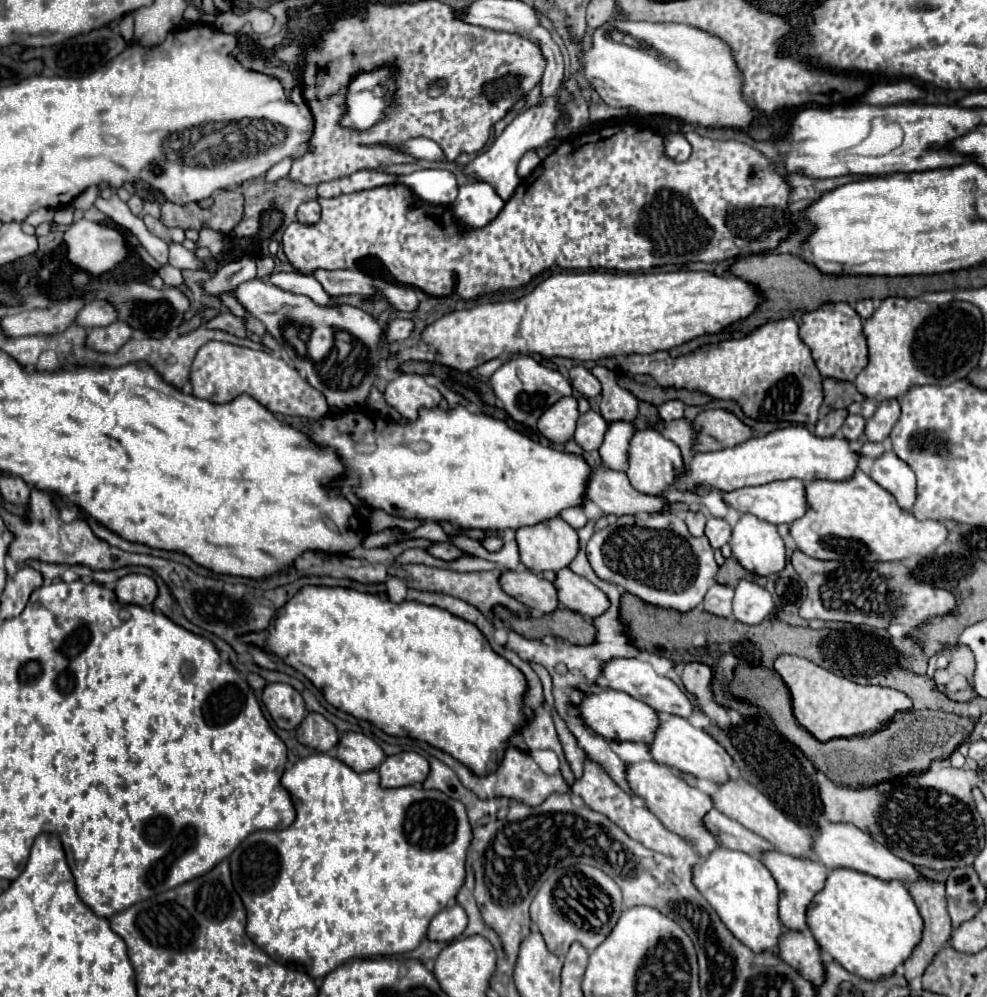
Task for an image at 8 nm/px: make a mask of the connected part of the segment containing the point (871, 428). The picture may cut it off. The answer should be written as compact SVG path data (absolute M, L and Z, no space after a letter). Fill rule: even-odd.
M897 399L883 401L877 407L875 415L867 421L867 427L865 427L867 441L885 441L895 425L895 421L899 419L899 415L901 415L901 407L899 407Z

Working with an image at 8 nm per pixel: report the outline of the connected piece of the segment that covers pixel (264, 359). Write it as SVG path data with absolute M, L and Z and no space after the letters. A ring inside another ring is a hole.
M209 341L195 355L191 369L193 395L213 403L227 403L241 393L247 393L275 415L293 415L303 419L319 419L329 413L329 405L321 391L313 389L293 367L267 351L255 351L231 343Z

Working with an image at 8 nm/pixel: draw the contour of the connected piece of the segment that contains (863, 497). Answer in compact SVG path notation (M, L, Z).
M861 469L845 481L811 481L807 485L809 511L791 523L791 537L797 549L815 559L835 561L903 561L913 555L933 553L945 539L947 527L941 521L919 521L903 511L895 497L879 487Z

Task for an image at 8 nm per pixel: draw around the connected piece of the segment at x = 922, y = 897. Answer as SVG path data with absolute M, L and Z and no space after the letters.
M917 879L917 881L911 881L907 883L907 889L925 921L925 927L923 927L923 937L921 937L921 943L913 949L913 955L903 963L905 967L905 979L907 981L913 981L915 977L923 975L925 967L933 961L933 957L937 955L937 951L941 949L941 945L945 945L951 937L951 931L953 931L953 925L951 925L951 919L949 919L949 913L947 913L947 905L945 905L945 885L941 881L933 881L933 879Z

